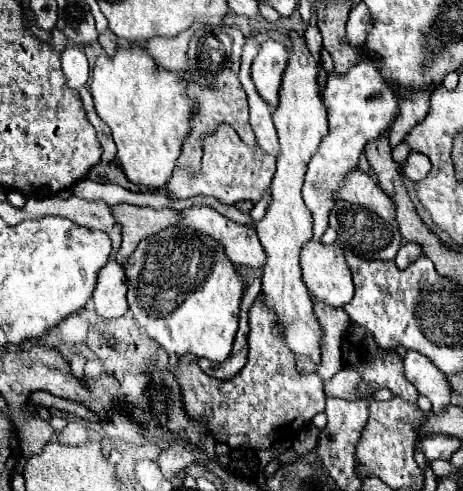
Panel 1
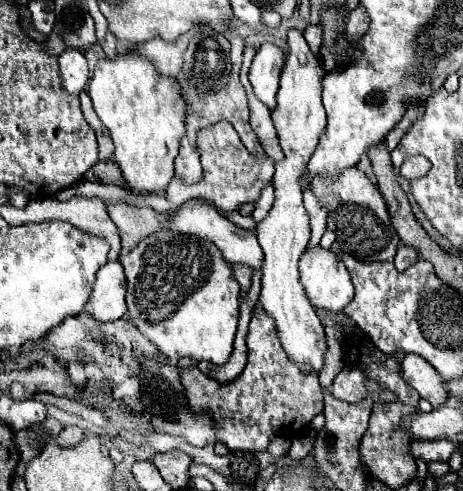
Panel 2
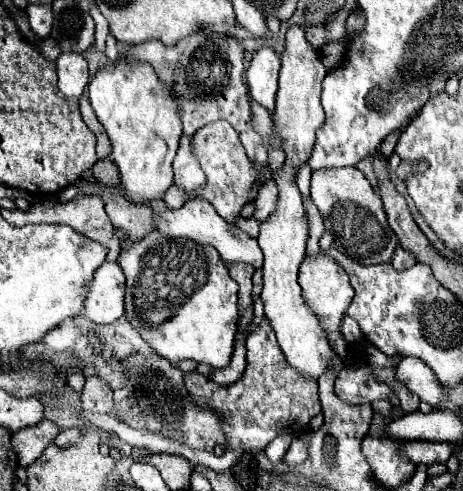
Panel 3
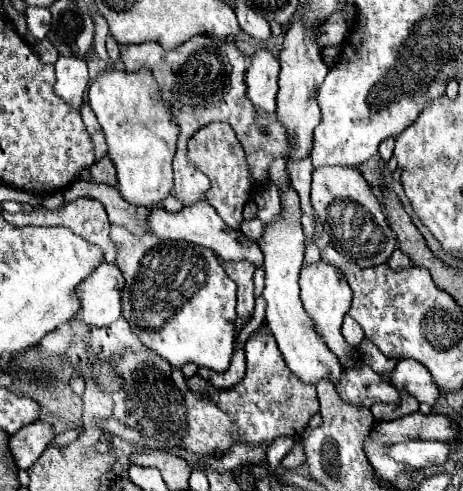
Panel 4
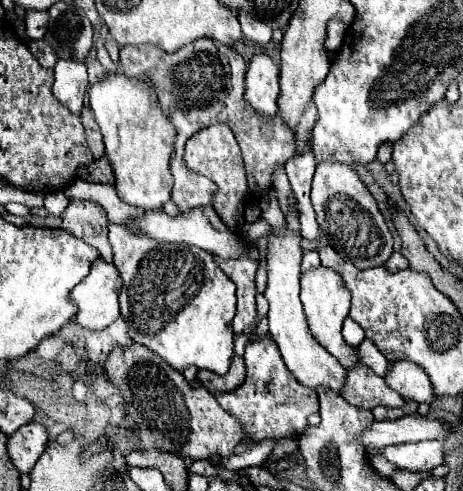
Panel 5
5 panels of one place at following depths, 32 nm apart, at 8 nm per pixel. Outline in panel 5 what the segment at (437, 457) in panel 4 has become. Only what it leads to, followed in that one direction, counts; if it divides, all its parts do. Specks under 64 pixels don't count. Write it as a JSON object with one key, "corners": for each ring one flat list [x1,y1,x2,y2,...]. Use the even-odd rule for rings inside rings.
{"corners":[[424,440,414,444,396,444,382,448,382,456,390,460,398,470,428,472,442,464,444,446,440,440]]}

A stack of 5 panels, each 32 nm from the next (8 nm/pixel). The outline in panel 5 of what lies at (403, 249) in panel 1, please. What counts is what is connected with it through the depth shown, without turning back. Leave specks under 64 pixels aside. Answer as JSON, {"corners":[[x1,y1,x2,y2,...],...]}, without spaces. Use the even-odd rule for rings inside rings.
{"corners":[[394,252,392,256,390,256,390,260,384,264,388,270,392,270,392,272,400,272,400,270,404,270,404,268,408,268,408,260,400,254,400,252]]}

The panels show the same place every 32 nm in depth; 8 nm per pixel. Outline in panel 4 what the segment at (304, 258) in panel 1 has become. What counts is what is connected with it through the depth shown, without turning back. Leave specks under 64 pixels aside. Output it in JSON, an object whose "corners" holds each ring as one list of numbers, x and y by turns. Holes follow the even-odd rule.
{"corners":[[318,262,318,264,312,264,312,266,304,266,302,272,300,272,300,298,302,298,302,304,308,312,308,316,312,318,314,322,314,330,318,332,318,336,322,336,324,344,328,346,328,350,332,354,338,356,340,364,344,368,350,368,358,362,358,354,356,350,344,340,344,336,340,334,340,326,342,326,342,320,344,316,348,314,350,310,350,300,352,300,352,290,348,286,348,282,344,280,344,276,330,264,324,264,324,262]]}

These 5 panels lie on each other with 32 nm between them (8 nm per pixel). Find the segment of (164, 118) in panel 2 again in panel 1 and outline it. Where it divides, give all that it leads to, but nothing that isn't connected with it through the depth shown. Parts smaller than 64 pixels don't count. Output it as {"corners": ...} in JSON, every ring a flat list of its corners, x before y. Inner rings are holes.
{"corners":[[140,46,118,48,112,58,100,56,92,70,90,94,98,116,112,130,118,148,116,162,122,166,126,178,138,188,164,190,174,172,182,140,188,136,188,120,194,106,184,92,182,78,158,68]]}

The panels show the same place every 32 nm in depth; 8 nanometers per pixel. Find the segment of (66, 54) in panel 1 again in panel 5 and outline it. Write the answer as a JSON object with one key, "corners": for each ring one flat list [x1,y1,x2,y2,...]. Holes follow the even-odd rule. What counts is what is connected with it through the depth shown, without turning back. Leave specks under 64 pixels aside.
{"corners":[[58,60,54,66,54,96,74,114,82,112,84,94,88,90,88,74,82,62]]}

